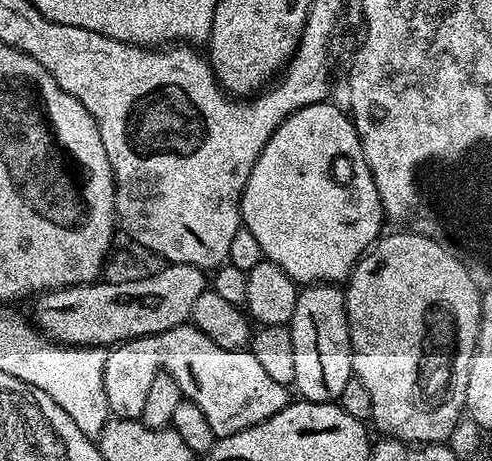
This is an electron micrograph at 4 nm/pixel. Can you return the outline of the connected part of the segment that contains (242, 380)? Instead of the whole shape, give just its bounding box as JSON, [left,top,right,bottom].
[103,322,291,438]

